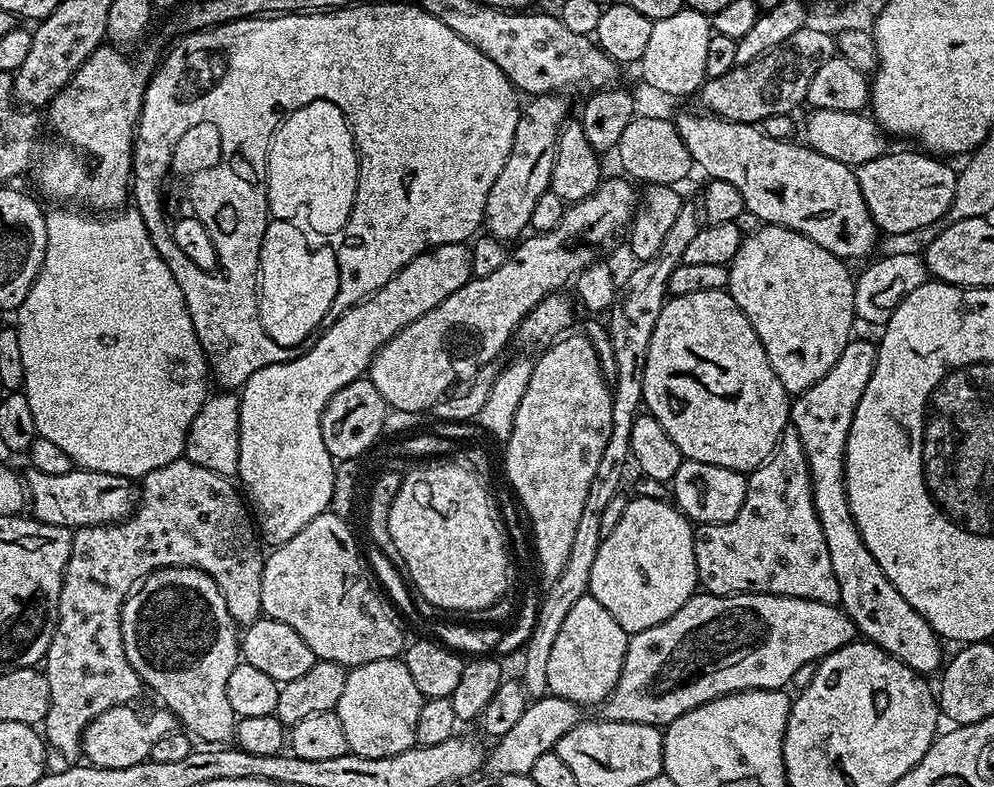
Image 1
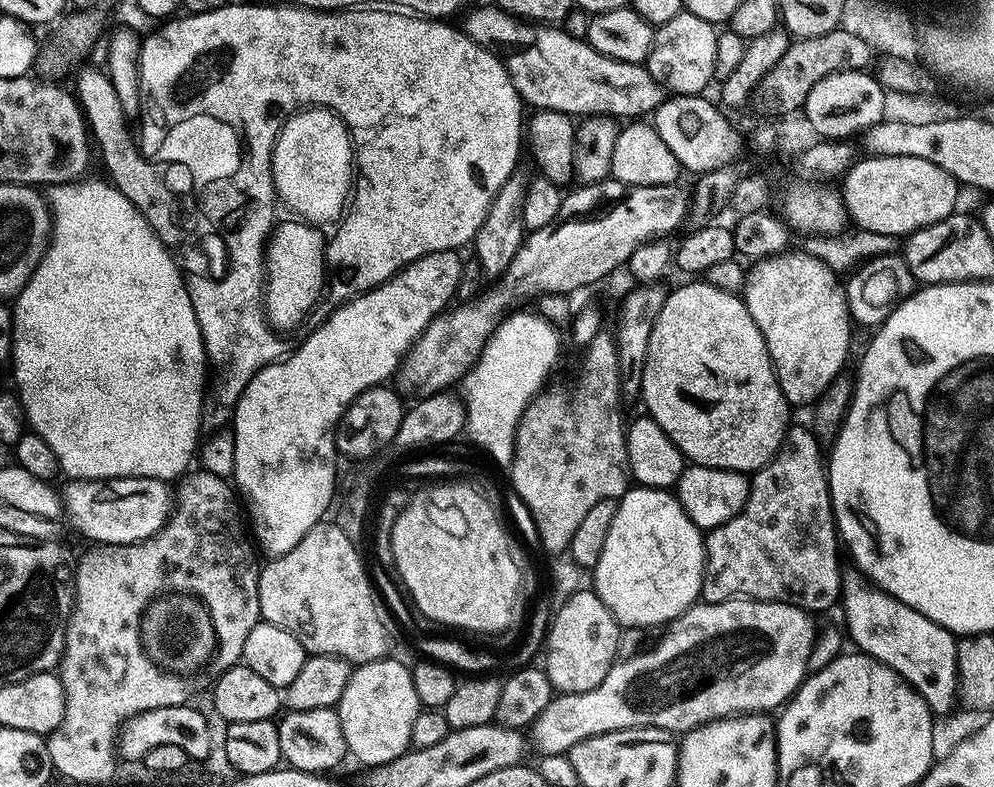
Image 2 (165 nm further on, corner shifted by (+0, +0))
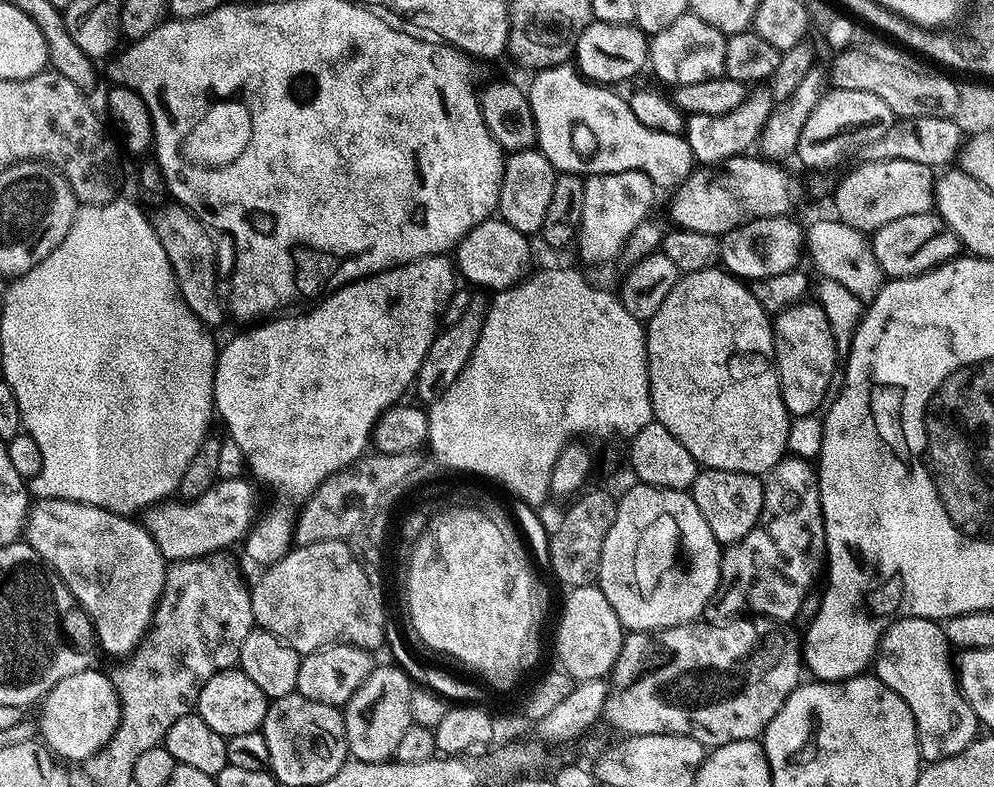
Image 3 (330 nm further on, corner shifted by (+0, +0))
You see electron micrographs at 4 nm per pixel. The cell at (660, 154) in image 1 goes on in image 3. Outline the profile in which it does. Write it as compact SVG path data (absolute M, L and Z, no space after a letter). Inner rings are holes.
M631 171L589 175L585 181L586 199L582 201L582 214L578 229L580 256L588 264L615 261L624 243L639 223L649 219L658 188L644 172Z

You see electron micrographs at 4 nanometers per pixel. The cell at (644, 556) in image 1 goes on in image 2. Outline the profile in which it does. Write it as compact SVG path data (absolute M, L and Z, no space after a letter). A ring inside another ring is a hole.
M643 486L629 487L616 505L616 517L614 522L610 522L608 541L606 546L602 546L602 558L598 565L600 601L614 613L617 624L625 629L652 628L655 624L664 623L667 625L697 603L700 587L704 585L705 559L701 529L688 517L671 491Z

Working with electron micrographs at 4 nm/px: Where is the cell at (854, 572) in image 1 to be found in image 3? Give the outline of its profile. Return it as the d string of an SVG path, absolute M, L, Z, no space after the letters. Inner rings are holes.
M905 616L903 618L896 618L891 621L892 624L883 629L880 643L874 653L874 674L884 683L886 686L890 686L890 690L894 690L894 694L898 694L902 698L902 702L906 702L906 706L910 706L910 714L914 714L914 722L916 723L916 733L920 736L920 755L925 761L935 762L937 760L945 760L948 756L957 756L959 752L965 752L968 749L968 745L973 740L977 739L978 721L974 710L968 705L968 699L965 698L963 692L960 690L958 683L957 673L954 671L954 660L948 657L948 651L950 651L950 645L947 638L944 636L943 627L935 620L927 620L921 616Z

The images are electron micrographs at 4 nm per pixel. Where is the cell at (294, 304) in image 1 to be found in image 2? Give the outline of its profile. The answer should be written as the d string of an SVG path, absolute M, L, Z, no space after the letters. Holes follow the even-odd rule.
M298 224L272 232L264 254L264 271L264 310L268 323L277 330L298 327L309 315L308 304L316 300L316 288L320 288L320 236Z

